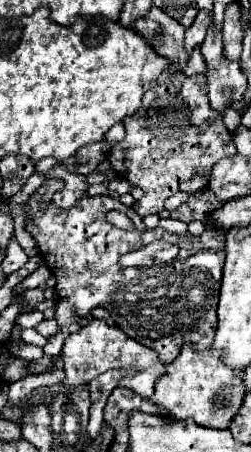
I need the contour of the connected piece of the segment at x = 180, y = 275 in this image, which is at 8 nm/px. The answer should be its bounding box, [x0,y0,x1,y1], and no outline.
[27,195,225,373]

